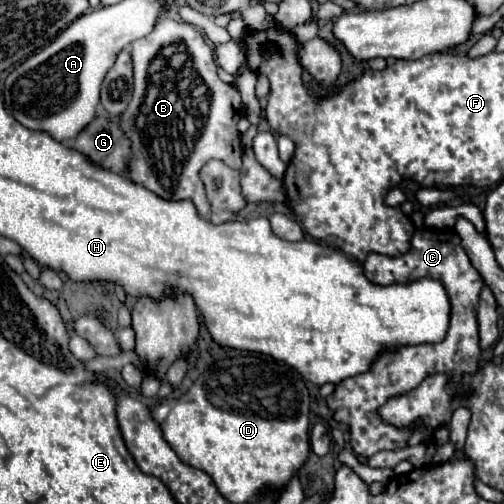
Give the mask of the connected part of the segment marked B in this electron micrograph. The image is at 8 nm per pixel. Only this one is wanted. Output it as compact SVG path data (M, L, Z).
M160 16L154 30L132 42L132 66L134 66L134 96L122 114L122 130L132 140L132 160L128 178L164 200L192 200L198 216L210 218L210 204L204 194L204 184L198 170L210 158L232 158L232 166L242 164L242 144L238 134L238 120L244 116L240 92L234 84L226 84L218 78L218 66L214 64L214 50L206 44L202 32L182 20Z

